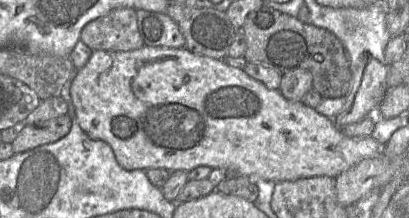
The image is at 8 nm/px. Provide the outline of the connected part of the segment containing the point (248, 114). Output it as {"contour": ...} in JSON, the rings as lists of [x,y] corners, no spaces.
{"contour":[[[146,46],[130,51],[95,50],[84,67],[76,71],[70,83],[70,96],[75,109],[77,122],[82,130],[93,140],[108,143],[115,155],[116,161],[123,169],[150,170],[166,169],[169,172],[185,171],[208,166],[211,169],[229,168],[237,175],[246,176],[263,184],[274,184],[282,181],[292,181],[315,176],[338,177],[360,161],[373,158],[384,152],[385,145],[380,144],[372,136],[347,137],[338,128],[333,119],[328,118],[306,106],[303,102],[292,102],[284,98],[279,90],[270,90],[262,82],[251,78],[243,69],[229,66],[223,59],[195,54],[185,47],[152,47]]]}

